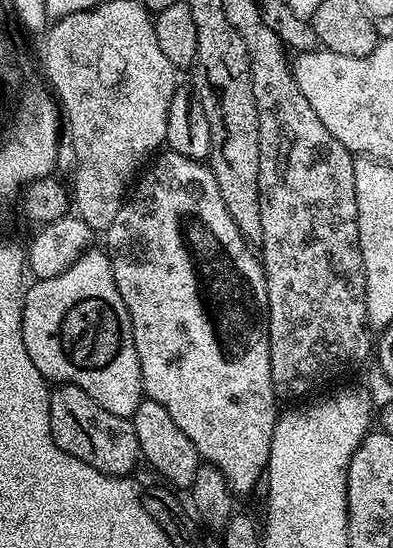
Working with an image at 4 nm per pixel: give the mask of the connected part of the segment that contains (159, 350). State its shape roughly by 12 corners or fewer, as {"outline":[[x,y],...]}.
{"outline":[[207,163],[108,227],[144,396],[233,493],[278,419],[261,257]]}

